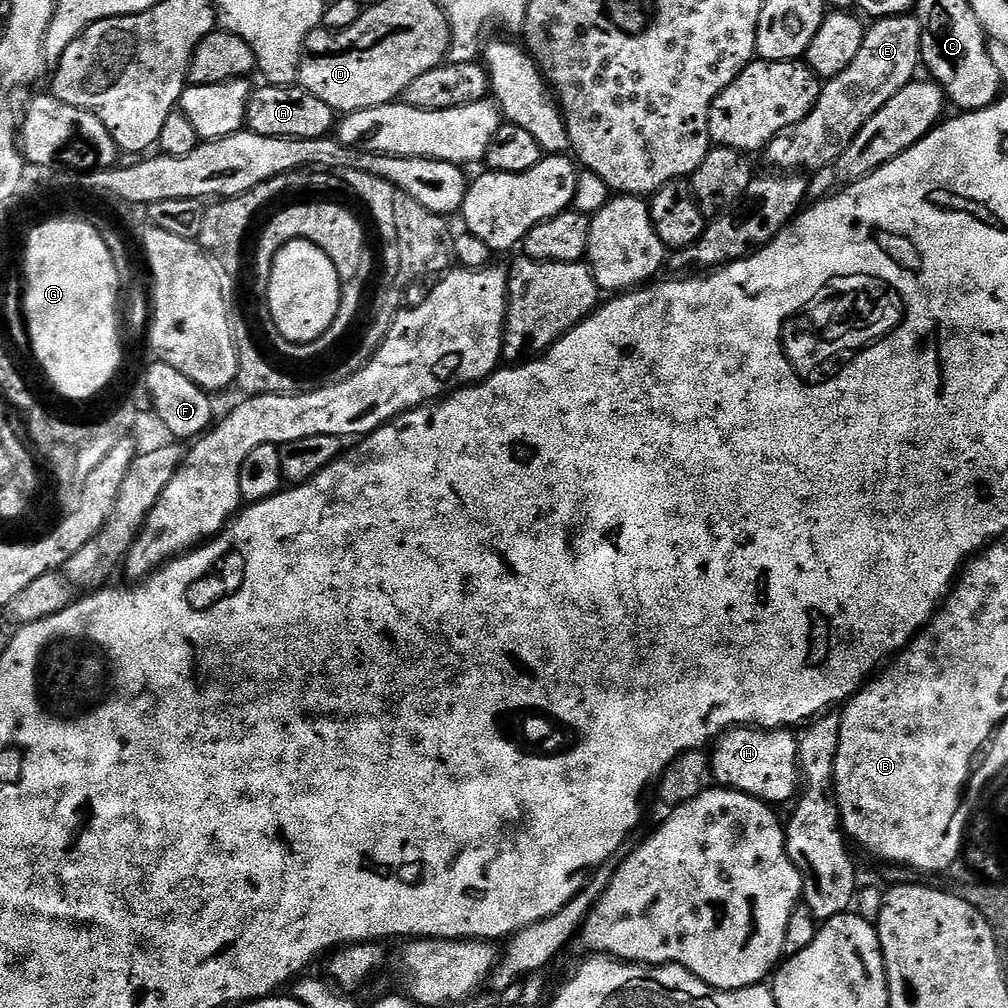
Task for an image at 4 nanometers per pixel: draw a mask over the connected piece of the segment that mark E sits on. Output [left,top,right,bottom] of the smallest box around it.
[762,15,922,174]

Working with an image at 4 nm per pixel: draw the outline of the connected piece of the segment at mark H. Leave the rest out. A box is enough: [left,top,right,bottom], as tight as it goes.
[710,728,802,806]

